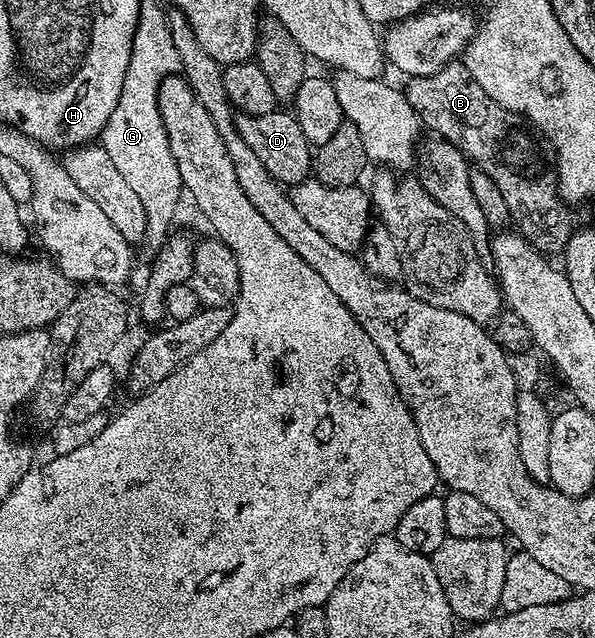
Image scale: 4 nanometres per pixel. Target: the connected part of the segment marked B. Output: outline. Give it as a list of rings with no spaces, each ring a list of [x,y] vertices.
[[[464,61],[448,63],[443,65],[443,69],[439,69],[439,73],[418,75],[410,78],[408,83],[409,104],[417,114],[418,120],[428,130],[430,127],[433,130],[430,132],[434,136],[448,139],[451,145],[455,145],[464,153],[466,159],[476,164],[483,173],[495,181],[496,188],[503,193],[503,198],[507,203],[510,220],[514,224],[517,222],[516,230],[519,234],[539,252],[564,252],[569,238],[572,237],[575,230],[574,208],[557,194],[557,172],[551,166],[550,156],[548,154],[545,156],[541,152],[541,147],[537,144],[538,136],[530,130],[526,120],[515,114],[514,111],[508,111],[506,107],[501,107],[491,97],[487,97],[487,93],[483,93],[483,88],[479,86],[479,81],[475,81],[475,77],[471,77]]]

